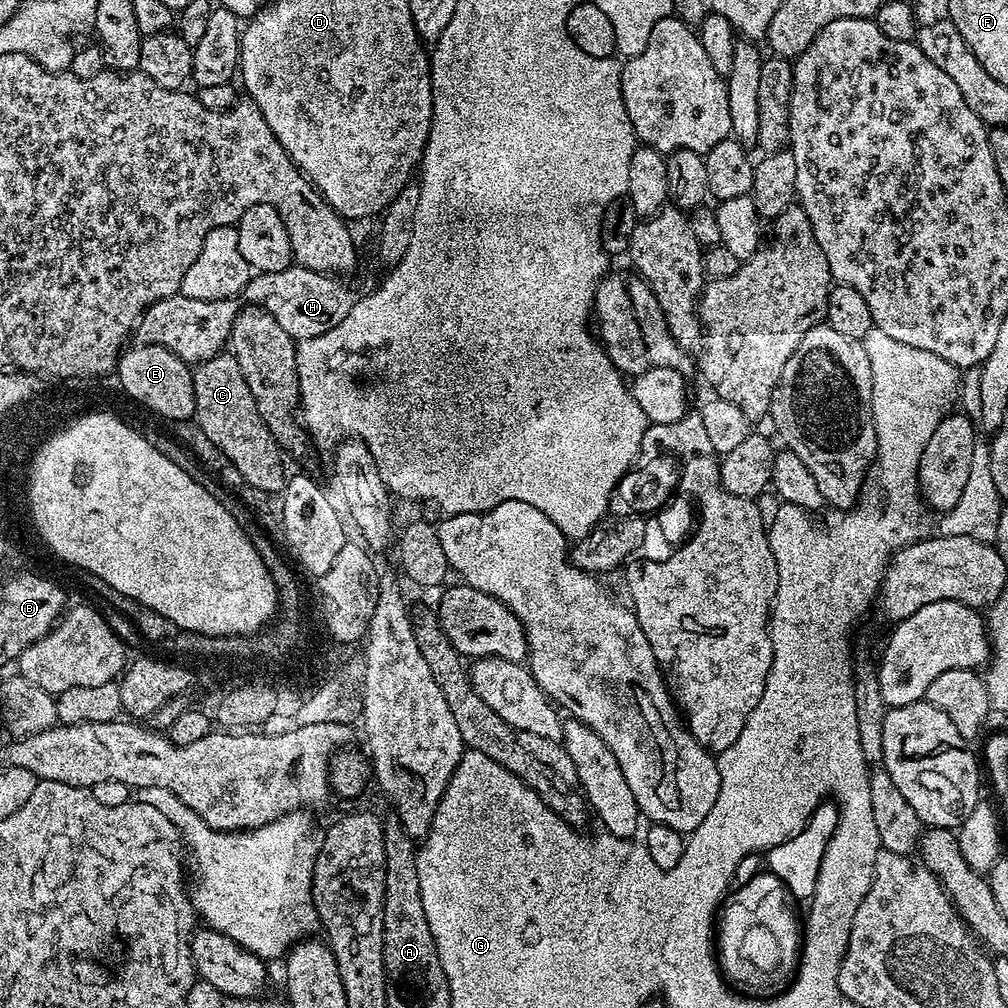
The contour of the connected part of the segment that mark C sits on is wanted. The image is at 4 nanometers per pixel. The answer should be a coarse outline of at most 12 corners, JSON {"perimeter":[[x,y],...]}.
{"perimeter":[[231,354],[195,365],[194,423],[260,492],[285,457]]}

